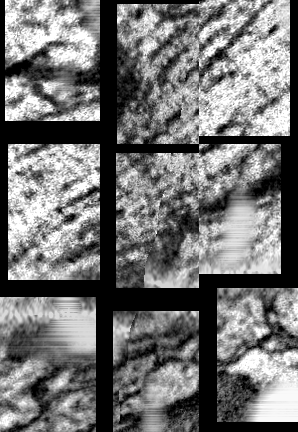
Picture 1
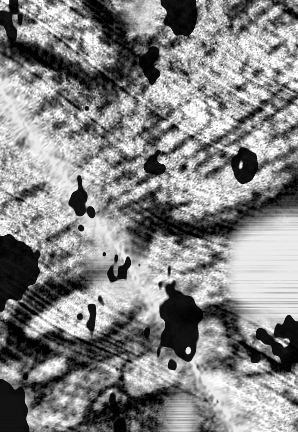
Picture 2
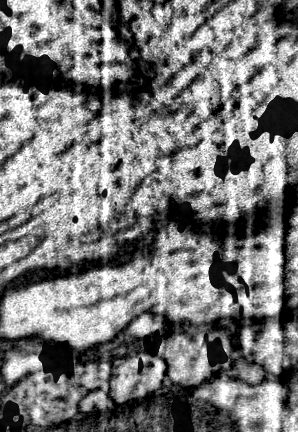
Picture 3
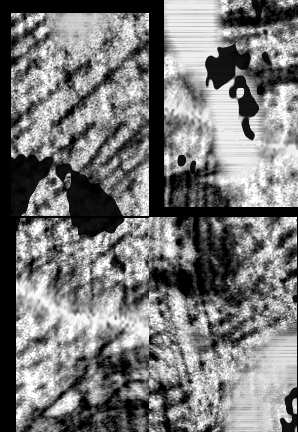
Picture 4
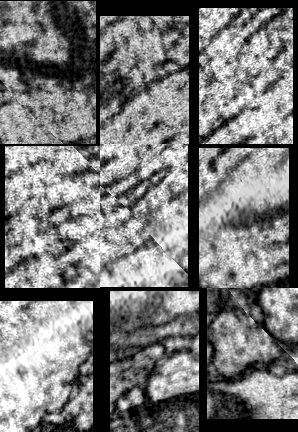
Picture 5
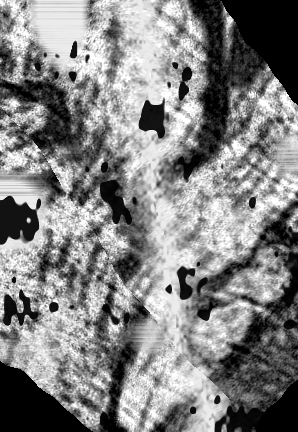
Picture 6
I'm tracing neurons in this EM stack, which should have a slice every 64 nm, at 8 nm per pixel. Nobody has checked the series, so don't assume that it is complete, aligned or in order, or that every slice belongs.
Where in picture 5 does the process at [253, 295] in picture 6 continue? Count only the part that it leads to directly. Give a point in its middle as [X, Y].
[242, 337]

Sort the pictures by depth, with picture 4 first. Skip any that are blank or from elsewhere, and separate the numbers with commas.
4, 5, 1, 2, 3, 6

